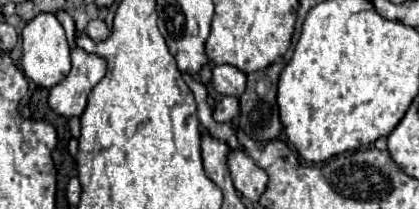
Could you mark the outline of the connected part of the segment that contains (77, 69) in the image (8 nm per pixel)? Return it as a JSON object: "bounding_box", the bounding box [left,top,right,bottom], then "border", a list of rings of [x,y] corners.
{"bounding_box":[49,47,107,117],"border":[[[81,47],[71,49],[71,71],[69,75],[51,87],[49,105],[59,115],[71,117],[81,115],[87,105],[91,89],[105,77],[107,61],[95,53],[85,53]]]}

